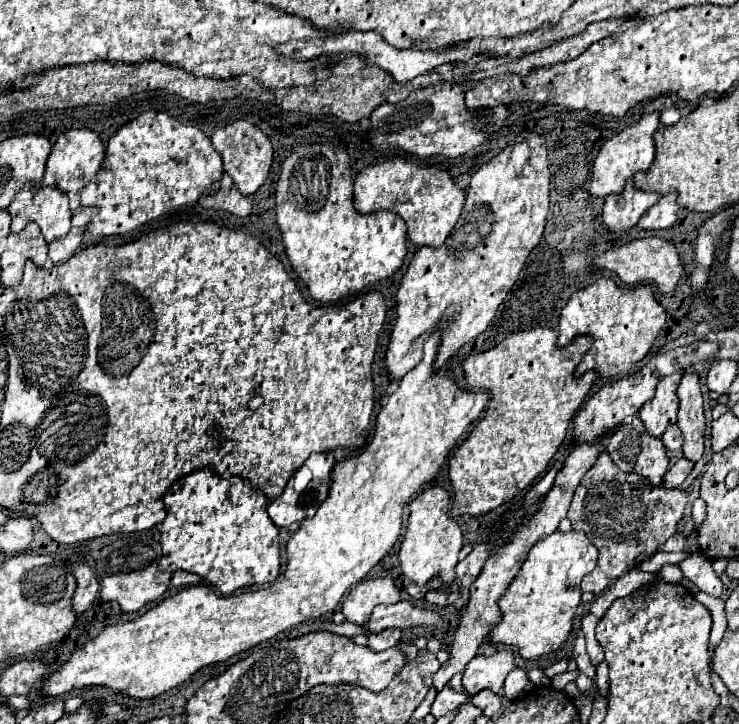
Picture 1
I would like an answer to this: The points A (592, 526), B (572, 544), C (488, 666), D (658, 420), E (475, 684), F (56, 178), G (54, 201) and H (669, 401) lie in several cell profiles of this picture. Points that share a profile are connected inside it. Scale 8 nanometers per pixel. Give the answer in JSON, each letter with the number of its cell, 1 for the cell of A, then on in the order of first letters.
{"A":1,"B":2,"C":3,"D":4,"E":3,"F":5,"G":6,"H":4}

